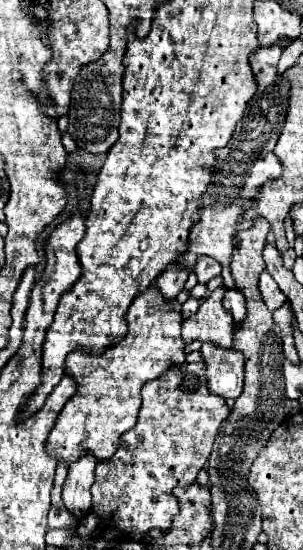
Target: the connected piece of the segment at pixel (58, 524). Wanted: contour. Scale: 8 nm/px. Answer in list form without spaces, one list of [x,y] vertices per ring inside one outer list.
[[[58,464],[56,468],[56,480],[54,480],[54,488],[52,488],[52,508],[48,512],[48,526],[50,528],[66,528],[66,526],[72,526],[76,520],[68,514],[68,510],[64,510],[64,504],[62,504],[62,484],[66,480],[66,472],[68,468],[64,468],[64,464]]]

